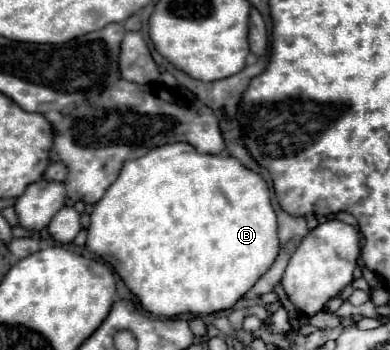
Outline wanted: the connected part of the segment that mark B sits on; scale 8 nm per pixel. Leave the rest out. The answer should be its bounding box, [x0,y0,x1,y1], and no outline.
[85,143,279,319]

